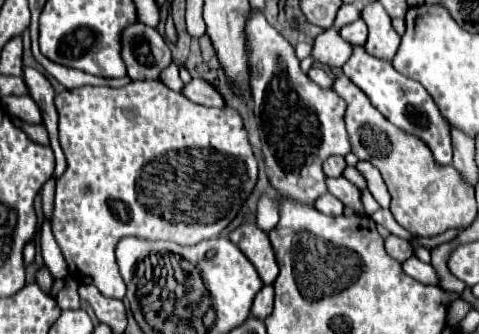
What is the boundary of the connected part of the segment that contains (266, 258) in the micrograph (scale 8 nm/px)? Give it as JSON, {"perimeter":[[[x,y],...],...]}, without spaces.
{"perimeter":[[[243,223],[235,231],[229,233],[229,239],[245,253],[245,257],[255,265],[259,277],[265,285],[271,285],[277,277],[277,261],[275,253],[269,245],[269,237],[265,231],[261,231],[257,225]]]}

